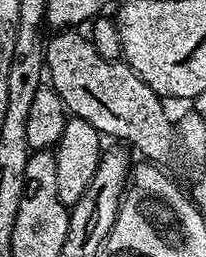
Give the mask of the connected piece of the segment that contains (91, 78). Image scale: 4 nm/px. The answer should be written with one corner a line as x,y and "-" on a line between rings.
58,31
53,34
54,38
45,42
46,46
46,67
48,74
49,88
55,89
60,95
60,99
66,104
67,110
73,116
84,119
96,127
96,131
107,138
115,137
115,142
125,143
127,146
135,145
143,153
145,160
150,163
166,163
174,157
174,152
180,149
178,130
175,122
170,122
170,117
166,114
163,98
159,97
136,71
132,71
125,60
105,61
100,59
100,51
96,51
94,42
89,36
82,37
78,31

